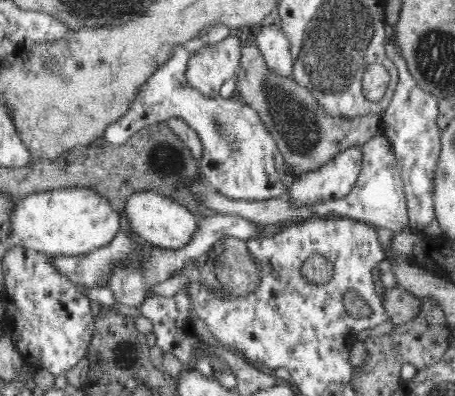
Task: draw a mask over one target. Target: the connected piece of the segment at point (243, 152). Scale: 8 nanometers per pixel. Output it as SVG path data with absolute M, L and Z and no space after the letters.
M183 45L173 46L170 55L136 88L128 102L127 110L107 125L102 137L106 144L124 144L139 129L153 123L163 123L171 117L182 118L202 140L203 150L199 161L199 171L207 185L215 192L230 200L271 200L289 193L294 176L281 156L273 137L261 122L259 115L236 95L229 98L206 97L188 84L184 77L185 65L190 53Z

